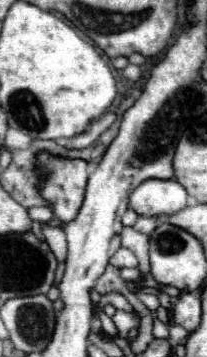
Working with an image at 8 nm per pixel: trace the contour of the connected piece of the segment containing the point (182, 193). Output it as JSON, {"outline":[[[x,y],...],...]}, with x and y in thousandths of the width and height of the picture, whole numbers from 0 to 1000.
{"outline":[[[710,501],[643,541],[623,580],[681,608],[768,608],[874,591],[903,574],[903,535],[855,501]]]}

